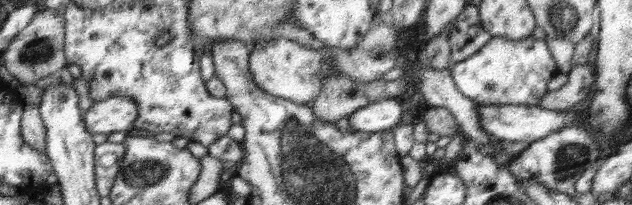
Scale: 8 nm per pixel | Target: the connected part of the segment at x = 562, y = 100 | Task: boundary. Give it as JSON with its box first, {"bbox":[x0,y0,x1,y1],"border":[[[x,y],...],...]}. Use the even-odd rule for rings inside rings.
{"bbox":[539,64,594,110],"border":[[[571,64],[568,72],[568,81],[561,88],[549,91],[544,100],[539,103],[541,108],[547,110],[565,110],[579,106],[579,102],[585,98],[589,92],[593,91],[594,73],[588,65]]]}

